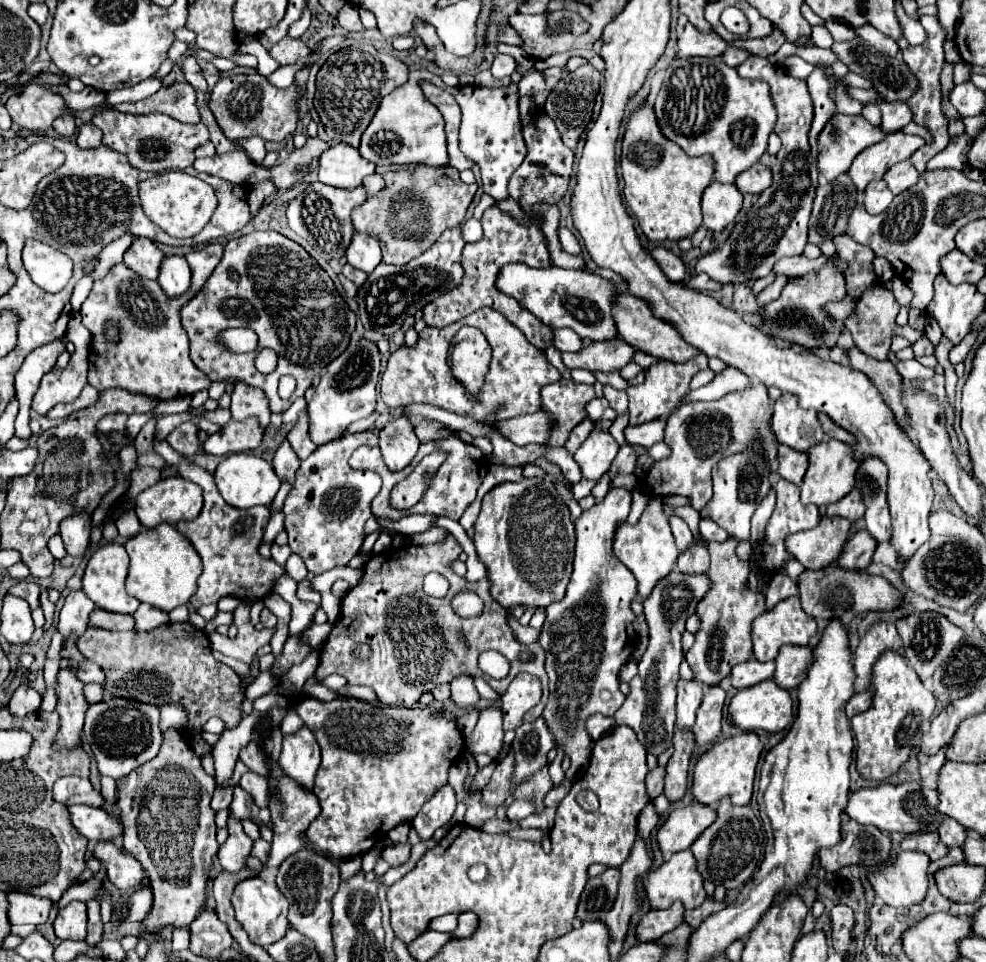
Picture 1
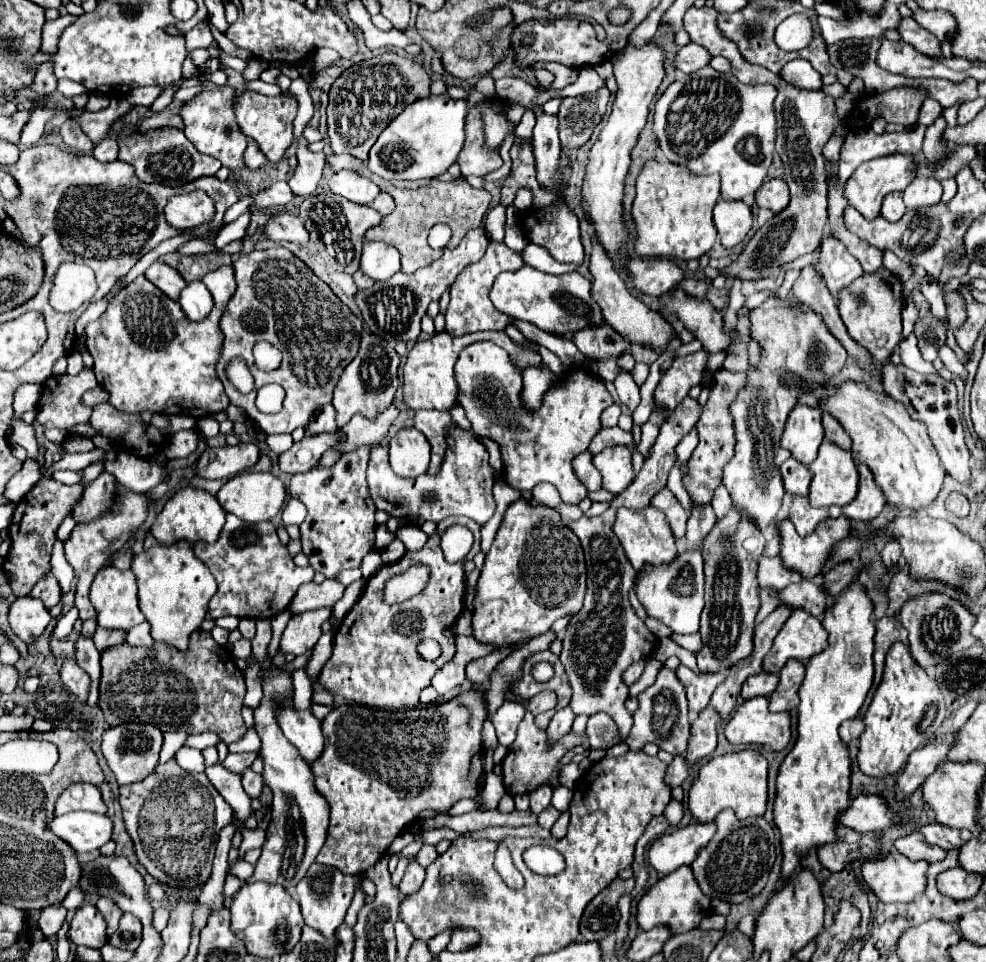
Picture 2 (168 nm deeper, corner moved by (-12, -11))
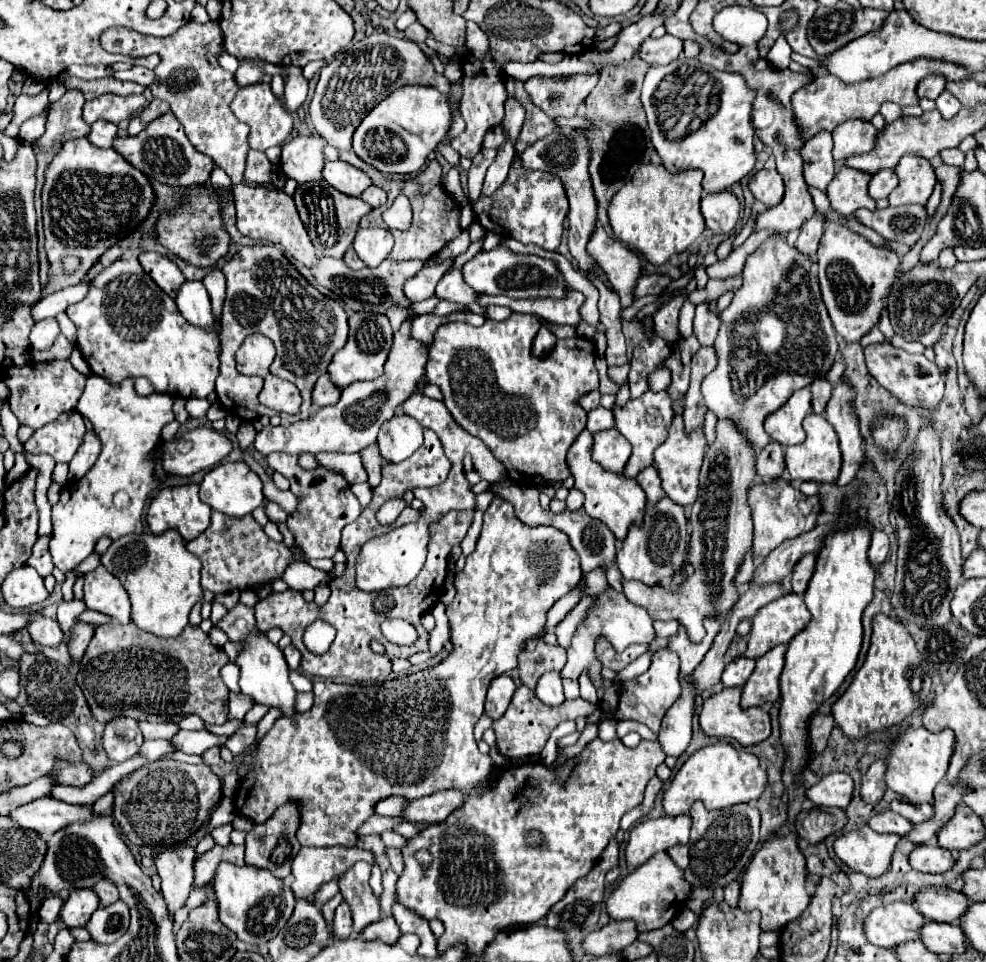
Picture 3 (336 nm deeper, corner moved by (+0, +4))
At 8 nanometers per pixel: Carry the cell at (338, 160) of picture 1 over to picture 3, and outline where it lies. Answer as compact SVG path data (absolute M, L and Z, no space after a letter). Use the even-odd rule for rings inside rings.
M334 160L334 162L326 162L324 170L322 170L322 178L334 186L336 190L348 194L348 196L360 196L364 192L364 188L368 188L372 184L372 180L358 168L354 168L352 164L344 162L344 160Z

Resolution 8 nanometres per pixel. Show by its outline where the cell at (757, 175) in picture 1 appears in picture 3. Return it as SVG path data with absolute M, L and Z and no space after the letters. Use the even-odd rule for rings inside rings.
M766 168L758 170L750 178L748 188L754 194L754 198L764 202L766 206L776 206L782 200L782 194L784 194L782 176L776 170L766 170Z

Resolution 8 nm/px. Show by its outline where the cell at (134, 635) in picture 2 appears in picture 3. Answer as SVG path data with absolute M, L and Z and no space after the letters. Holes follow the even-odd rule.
M88 610L84 612L84 616L80 616L80 622L88 622L88 624L94 624L94 626L100 626L100 624L108 624L112 618L100 614L100 612L94 612L94 610Z

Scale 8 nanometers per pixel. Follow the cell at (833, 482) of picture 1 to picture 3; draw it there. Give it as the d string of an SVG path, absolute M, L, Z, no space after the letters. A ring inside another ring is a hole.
M808 414L804 418L804 430L806 430L806 440L800 446L790 446L786 448L786 468L792 476L792 480L800 480L800 482L834 482L840 474L840 466L842 466L842 454L838 448L838 440L836 440L836 432L834 428L816 414Z

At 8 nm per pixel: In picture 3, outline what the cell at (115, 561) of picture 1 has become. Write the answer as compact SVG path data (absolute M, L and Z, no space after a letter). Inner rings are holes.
M104 566L84 574L84 602L90 610L108 614L120 624L128 624L130 620L128 592Z

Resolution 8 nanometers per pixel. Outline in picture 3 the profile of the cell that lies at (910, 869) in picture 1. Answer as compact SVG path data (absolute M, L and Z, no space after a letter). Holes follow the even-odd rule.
M870 826L846 832L834 842L836 856L854 872L868 878L878 878L888 872L900 836L878 834Z

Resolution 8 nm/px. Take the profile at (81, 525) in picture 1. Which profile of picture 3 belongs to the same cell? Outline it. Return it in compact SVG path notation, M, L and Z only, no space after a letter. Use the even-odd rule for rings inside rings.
M86 432L84 436L84 442L82 446L78 448L76 456L72 458L70 462L70 474L68 474L68 482L72 480L80 480L88 474L88 470L92 468L92 464L96 462L96 456L98 456L98 440L96 440L96 434L94 432Z

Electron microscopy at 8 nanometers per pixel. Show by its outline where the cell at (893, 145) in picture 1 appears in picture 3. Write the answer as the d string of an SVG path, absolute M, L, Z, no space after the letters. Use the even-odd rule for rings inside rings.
M838 166L838 172L834 180L828 184L828 198L832 206L850 216L858 208L874 210L876 202L868 196L868 182L872 174L850 168L850 166Z

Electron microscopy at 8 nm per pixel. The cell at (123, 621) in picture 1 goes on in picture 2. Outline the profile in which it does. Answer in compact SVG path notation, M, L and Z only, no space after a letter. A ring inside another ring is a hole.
M98 627L96 633L94 633L94 643L96 643L96 649L102 653L108 647L124 643L124 631L120 631L120 629L112 629L110 631L110 629Z

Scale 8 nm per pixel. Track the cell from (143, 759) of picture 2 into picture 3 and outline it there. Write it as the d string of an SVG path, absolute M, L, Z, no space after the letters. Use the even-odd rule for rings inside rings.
M114 718L104 726L102 748L112 762L128 760L140 750L142 742L144 738L138 728L138 720L134 718Z

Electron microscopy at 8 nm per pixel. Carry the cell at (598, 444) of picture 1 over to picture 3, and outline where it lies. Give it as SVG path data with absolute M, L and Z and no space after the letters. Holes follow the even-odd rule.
M604 430L594 434L592 444L592 458L602 464L604 470L612 474L622 474L628 458L630 458L630 444L618 430Z

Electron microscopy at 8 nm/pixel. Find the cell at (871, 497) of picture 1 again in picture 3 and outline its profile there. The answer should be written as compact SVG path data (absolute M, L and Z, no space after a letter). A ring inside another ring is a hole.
M878 530L872 532L868 556L870 556L870 562L876 564L876 566L880 566L886 560L886 556L888 556L888 536L884 532L878 532Z

